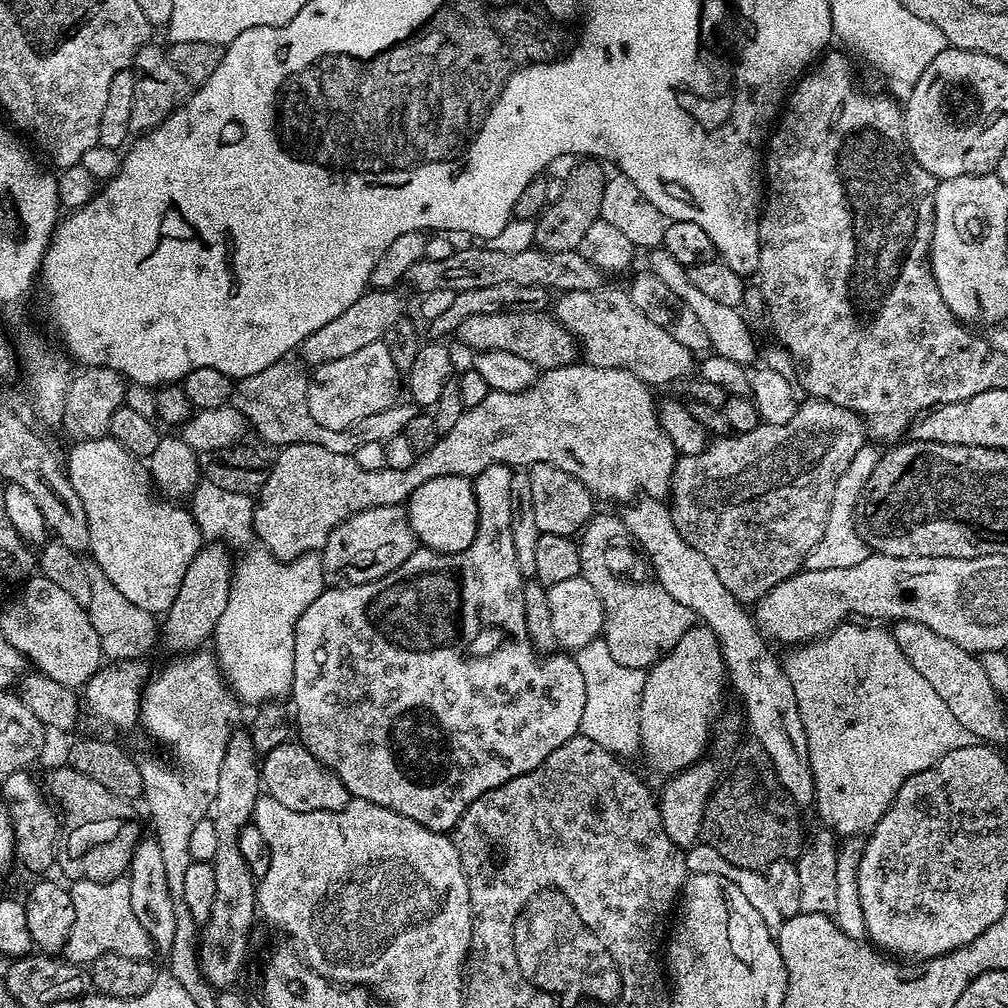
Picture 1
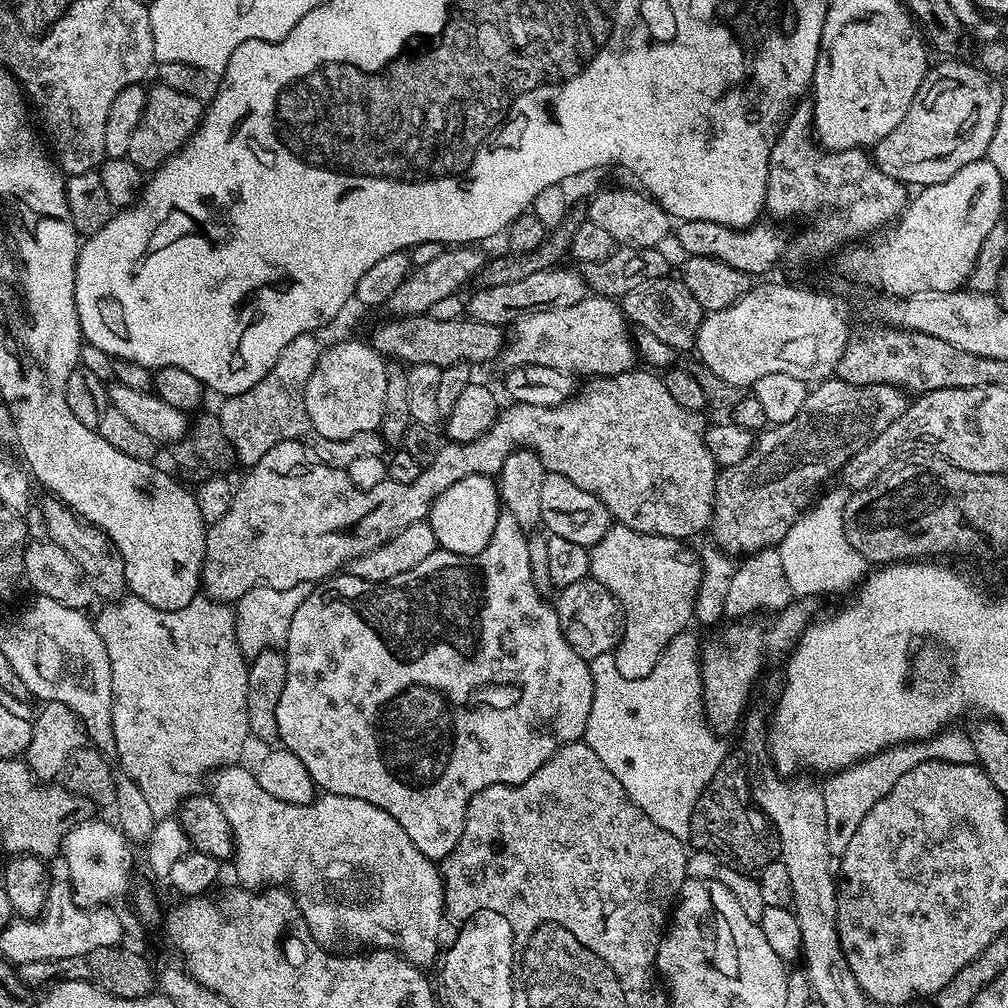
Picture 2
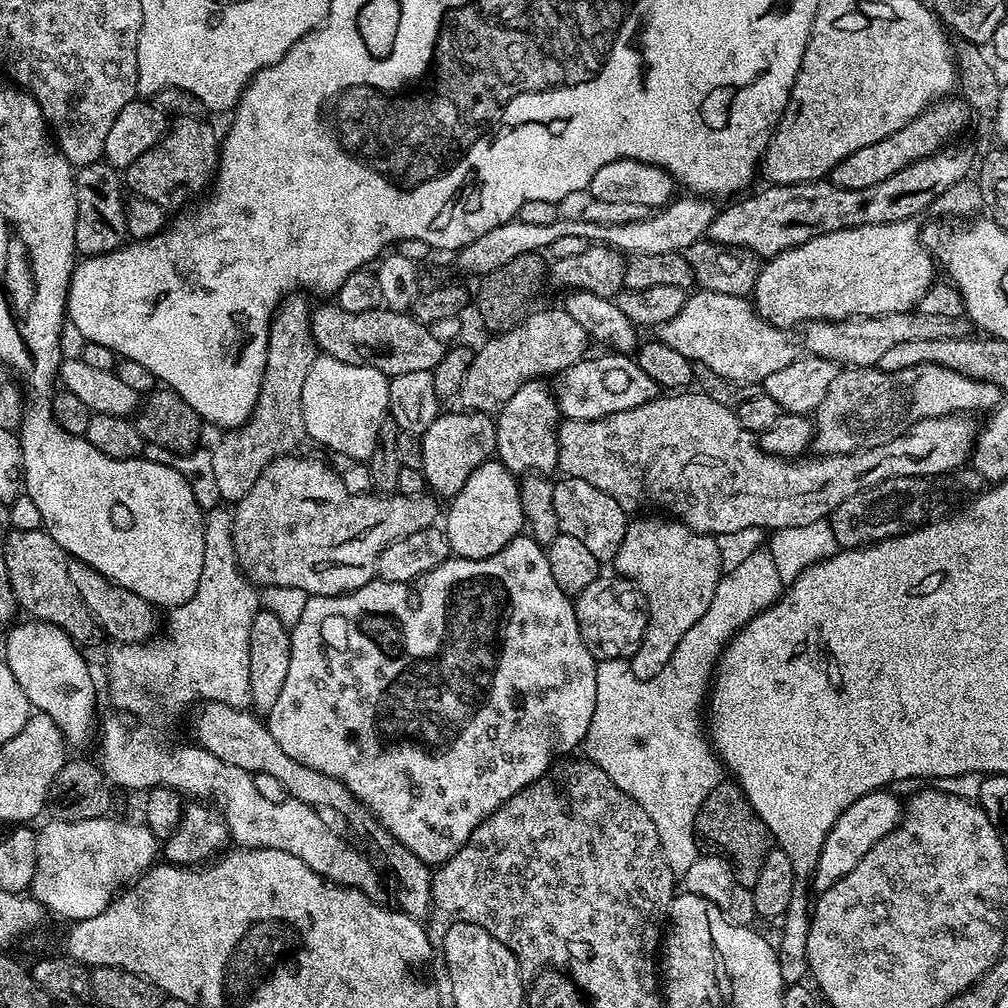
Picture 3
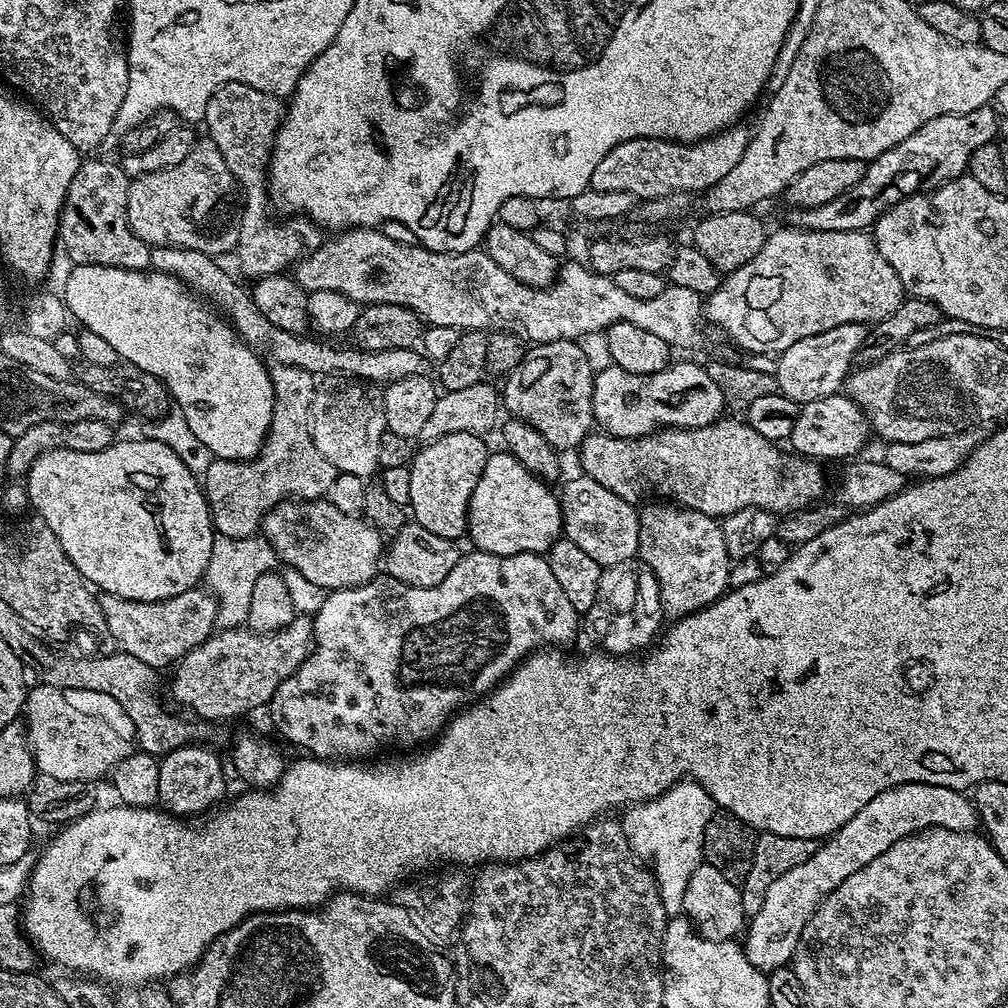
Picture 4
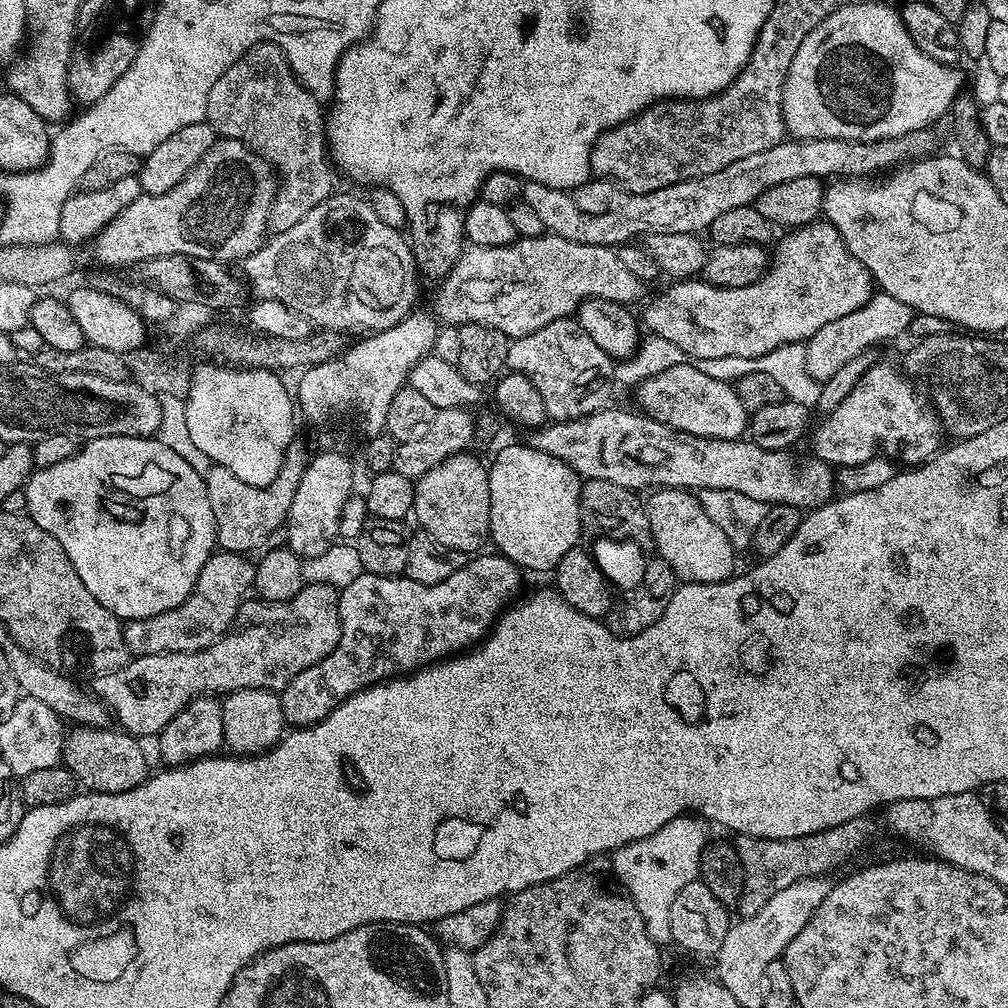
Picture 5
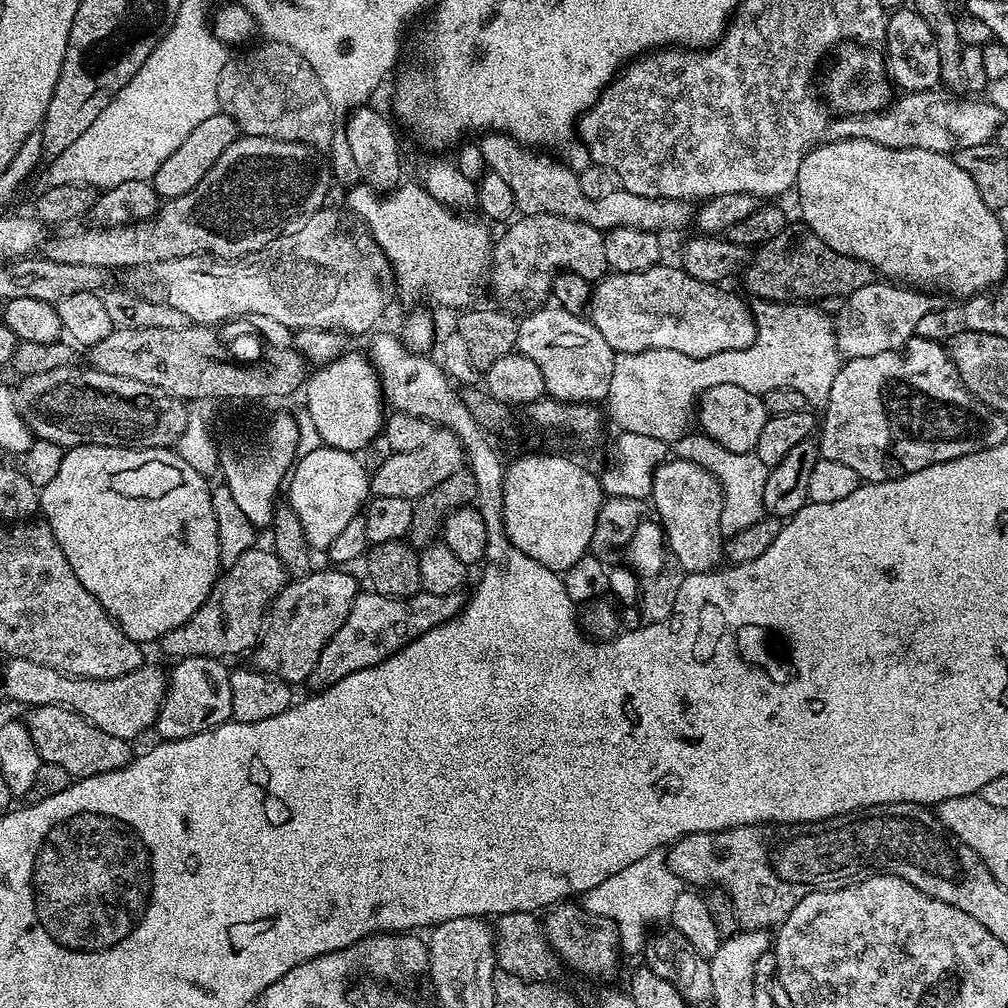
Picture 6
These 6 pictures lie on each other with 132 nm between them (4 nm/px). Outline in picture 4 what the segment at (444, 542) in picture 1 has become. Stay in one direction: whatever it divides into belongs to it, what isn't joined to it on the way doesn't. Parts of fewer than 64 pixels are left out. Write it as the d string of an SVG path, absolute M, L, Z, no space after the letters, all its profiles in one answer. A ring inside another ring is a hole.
M507 450L493 451L488 457L485 469L482 470L478 484L474 487L473 496L469 499L467 539L472 539L481 552L509 556L523 552L547 553L549 546L561 539L564 523L560 513L560 497L551 492L545 481L538 479L518 458L514 458Z

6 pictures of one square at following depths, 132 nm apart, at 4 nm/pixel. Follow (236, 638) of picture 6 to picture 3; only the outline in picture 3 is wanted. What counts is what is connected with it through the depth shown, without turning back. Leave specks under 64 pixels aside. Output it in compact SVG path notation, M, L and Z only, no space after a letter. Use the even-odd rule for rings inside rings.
M72 562L69 563L68 569L70 570L70 582L74 582L74 590L82 594L82 602L86 602L86 610L90 610L90 614L96 619L99 631L103 635L105 632L106 635L113 636L113 641L122 644L143 644L144 641L151 640L157 635L156 615L158 612L153 604L146 602L146 598L138 598L138 594L118 586L113 580L108 580L102 574L98 574L98 570L94 570L88 564Z

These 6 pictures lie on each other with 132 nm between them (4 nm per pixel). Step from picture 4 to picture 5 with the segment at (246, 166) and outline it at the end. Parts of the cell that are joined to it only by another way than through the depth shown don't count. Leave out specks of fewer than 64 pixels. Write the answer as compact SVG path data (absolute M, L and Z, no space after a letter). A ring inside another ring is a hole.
M260 41L259 44L244 52L238 62L232 63L219 76L213 86L210 86L209 97L206 98L205 120L221 139L242 142L277 169L279 184L275 204L271 208L271 216L268 219L271 231L277 233L290 229L310 210L335 193L337 173L328 150L327 123L323 105L293 74L286 51L277 44Z

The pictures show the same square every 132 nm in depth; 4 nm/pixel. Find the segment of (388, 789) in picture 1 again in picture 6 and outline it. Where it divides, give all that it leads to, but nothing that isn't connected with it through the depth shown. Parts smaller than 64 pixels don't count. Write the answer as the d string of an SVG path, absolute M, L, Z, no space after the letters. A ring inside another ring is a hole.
M371 590L357 591L354 606L350 606L346 622L342 622L338 634L334 634L326 650L322 650L322 658L318 658L318 666L314 666L312 671L311 683L320 688L328 688L346 678L346 674L354 674L390 658L395 652L401 652L410 642L426 634L426 630L434 630L434 626L457 616L465 603L463 591L430 594L421 590L402 598L383 596Z

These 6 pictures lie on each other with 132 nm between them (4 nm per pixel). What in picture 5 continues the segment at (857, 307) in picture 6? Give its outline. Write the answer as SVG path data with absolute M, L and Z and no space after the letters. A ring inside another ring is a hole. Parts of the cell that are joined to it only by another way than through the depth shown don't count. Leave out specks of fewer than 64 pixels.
M877 291L861 308L854 310L854 314L826 322L826 326L822 326L822 330L815 332L804 344L806 370L810 370L810 378L821 382L831 378L841 366L850 362L850 358L905 335L913 315L912 308L906 306L906 302L898 302L898 298L890 298L890 294Z

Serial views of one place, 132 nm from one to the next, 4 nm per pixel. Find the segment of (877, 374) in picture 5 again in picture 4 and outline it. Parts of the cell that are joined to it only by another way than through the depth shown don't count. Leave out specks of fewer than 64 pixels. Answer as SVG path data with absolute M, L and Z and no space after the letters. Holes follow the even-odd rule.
M837 394L818 398L801 407L794 422L790 445L792 444L791 451L797 456L817 462L825 462L824 460L844 462L863 453L860 451L863 450L868 436L870 437L870 429L864 411L847 394Z

